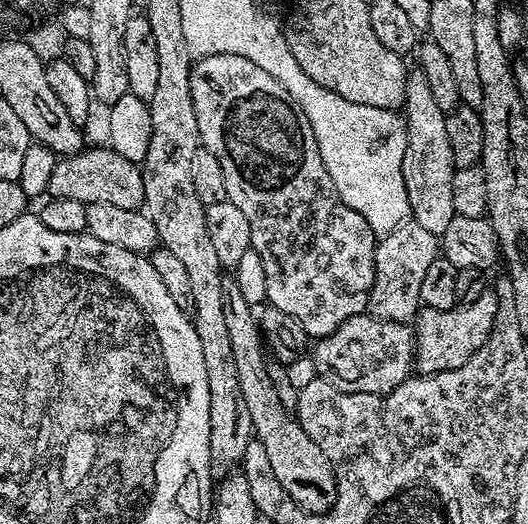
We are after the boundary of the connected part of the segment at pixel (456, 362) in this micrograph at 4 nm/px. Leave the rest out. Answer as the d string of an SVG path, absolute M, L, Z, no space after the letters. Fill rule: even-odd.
M488 287L474 303L456 305L449 311L420 308L413 321L413 365L420 374L430 375L441 371L453 371L465 363L489 339L489 331L493 331L493 319L497 319L497 295L494 288Z

